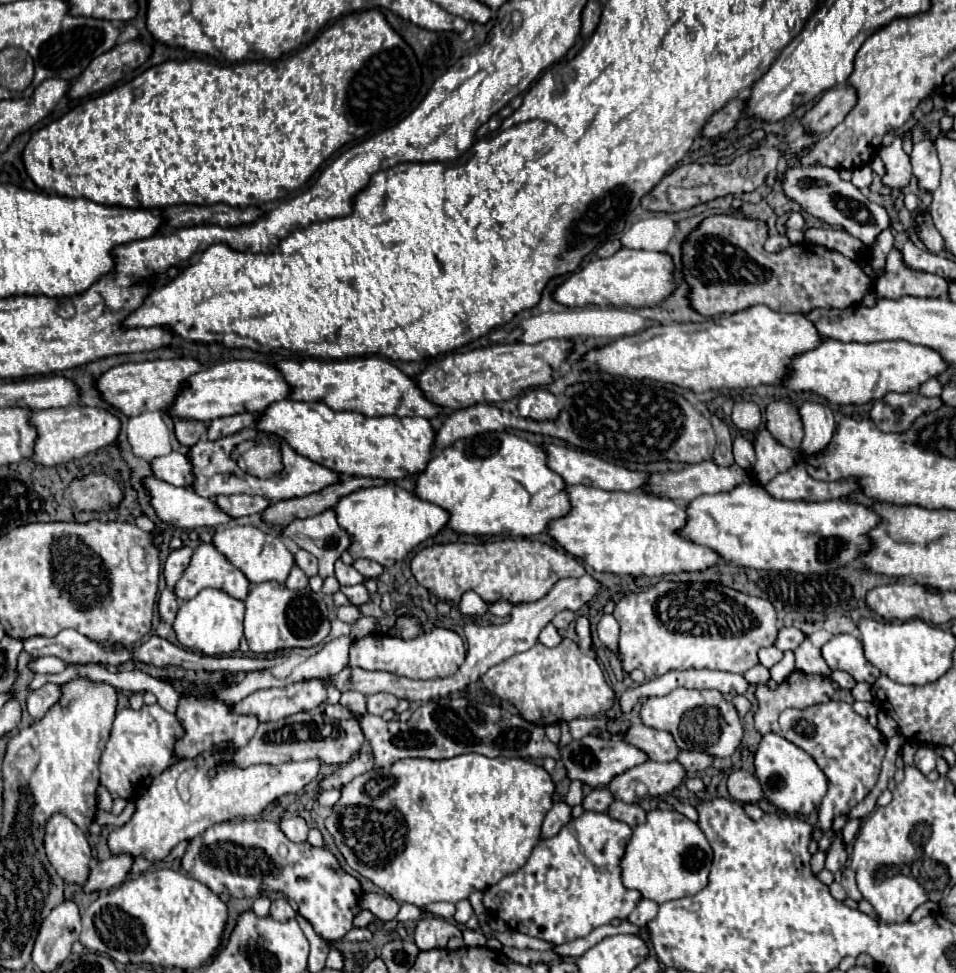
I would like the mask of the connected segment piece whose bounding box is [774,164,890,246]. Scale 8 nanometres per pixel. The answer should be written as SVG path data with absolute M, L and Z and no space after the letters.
M820 164L790 166L784 172L776 172L774 180L790 200L800 204L804 212L816 216L824 224L844 228L848 234L860 238L866 246L874 244L878 232L890 228L890 216L886 214L886 210L870 202L852 182L844 182L836 168L826 168Z

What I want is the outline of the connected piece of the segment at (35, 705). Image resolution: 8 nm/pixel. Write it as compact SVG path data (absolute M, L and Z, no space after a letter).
M52 682L44 684L38 690L32 690L30 696L28 696L28 712L30 712L30 716L36 718L36 720L44 718L44 714L60 700L60 696L62 696L62 686L52 684Z

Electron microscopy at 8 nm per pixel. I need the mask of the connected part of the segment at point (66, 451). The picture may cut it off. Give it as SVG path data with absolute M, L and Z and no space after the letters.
M70 406L70 408L52 408L46 412L32 412L30 424L36 428L36 442L30 460L42 466L56 466L76 458L82 458L88 452L94 452L106 444L112 444L120 432L120 420L102 408L88 406Z

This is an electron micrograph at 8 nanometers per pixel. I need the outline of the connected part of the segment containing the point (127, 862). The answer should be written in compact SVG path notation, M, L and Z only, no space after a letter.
M112 854L108 860L104 860L92 868L84 890L96 892L96 890L106 890L106 888L114 888L114 886L122 884L126 880L132 864L134 864L134 856Z

